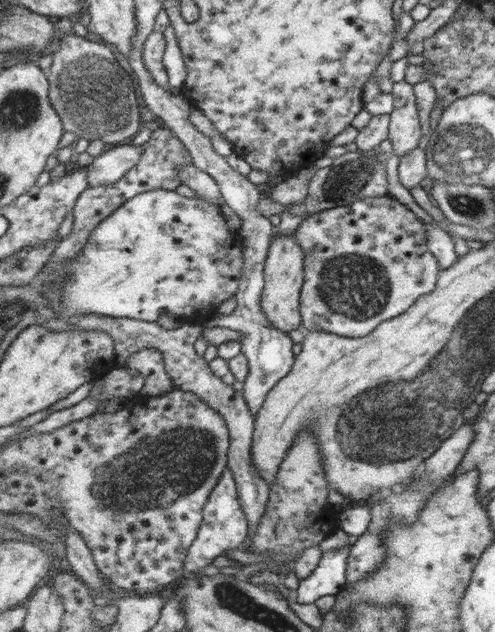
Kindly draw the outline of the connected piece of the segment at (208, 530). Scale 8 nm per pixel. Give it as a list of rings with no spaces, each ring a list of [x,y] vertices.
[[[228,467],[204,507],[204,523],[200,527],[196,541],[189,548],[189,557],[185,560],[187,572],[203,571],[219,555],[225,556],[227,551],[242,547],[249,538],[248,516],[245,515],[239,493],[240,490],[237,487],[235,471]]]

